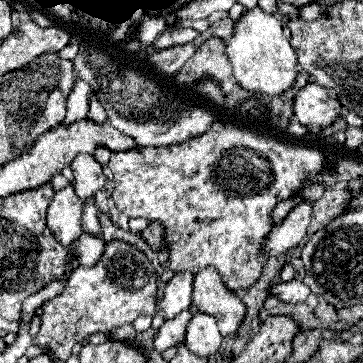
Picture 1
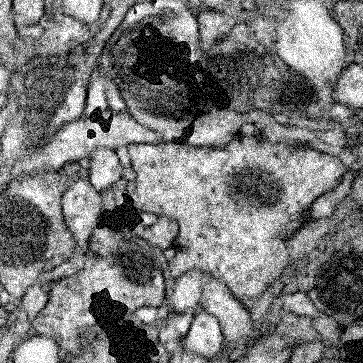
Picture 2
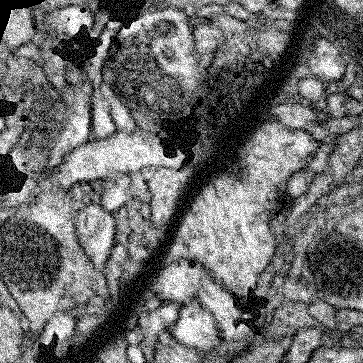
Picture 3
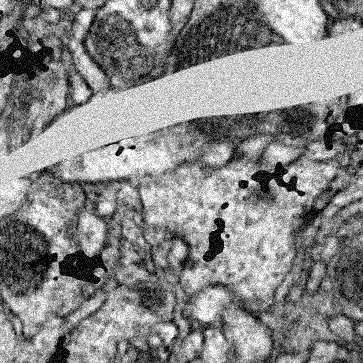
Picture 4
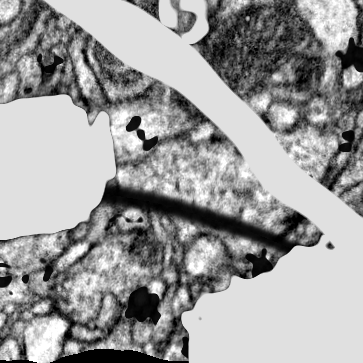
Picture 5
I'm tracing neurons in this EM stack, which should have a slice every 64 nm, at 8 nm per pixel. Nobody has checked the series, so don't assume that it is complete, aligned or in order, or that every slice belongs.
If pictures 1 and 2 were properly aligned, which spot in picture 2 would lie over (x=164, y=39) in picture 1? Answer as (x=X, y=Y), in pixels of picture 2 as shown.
(x=216, y=0)

